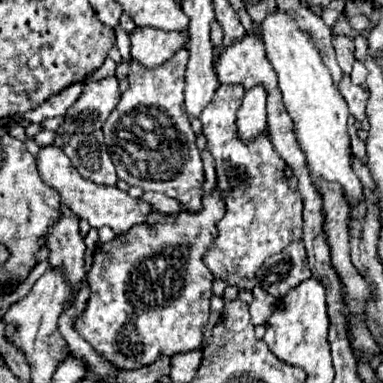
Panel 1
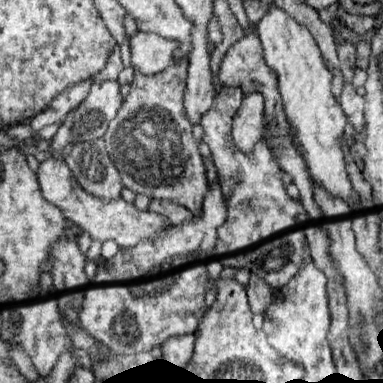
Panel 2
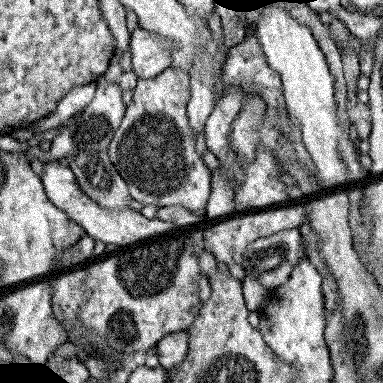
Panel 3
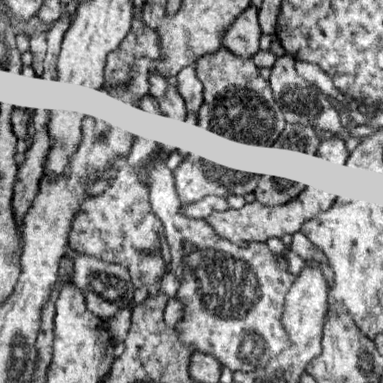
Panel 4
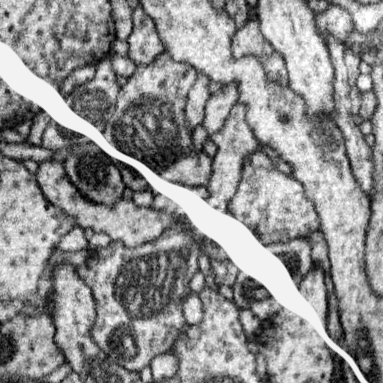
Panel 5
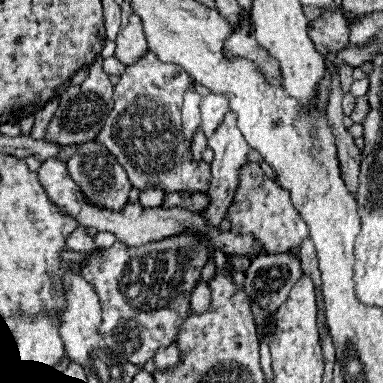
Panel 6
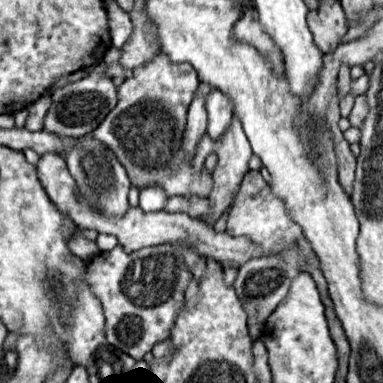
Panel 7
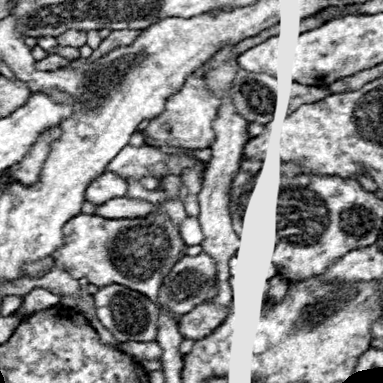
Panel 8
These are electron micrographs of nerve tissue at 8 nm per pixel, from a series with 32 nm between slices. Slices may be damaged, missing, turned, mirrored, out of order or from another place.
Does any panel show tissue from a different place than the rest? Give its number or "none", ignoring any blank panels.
none

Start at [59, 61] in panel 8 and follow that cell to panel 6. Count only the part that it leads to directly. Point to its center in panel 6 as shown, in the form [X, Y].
[346, 72]

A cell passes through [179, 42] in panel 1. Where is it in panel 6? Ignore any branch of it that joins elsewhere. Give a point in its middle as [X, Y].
[131, 42]

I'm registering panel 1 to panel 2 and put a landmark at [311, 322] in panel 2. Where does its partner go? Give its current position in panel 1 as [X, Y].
[309, 328]

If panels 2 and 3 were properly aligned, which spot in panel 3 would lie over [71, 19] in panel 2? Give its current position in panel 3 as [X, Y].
[74, 23]

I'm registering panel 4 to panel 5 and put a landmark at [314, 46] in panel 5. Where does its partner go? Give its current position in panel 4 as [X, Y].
[75, 39]

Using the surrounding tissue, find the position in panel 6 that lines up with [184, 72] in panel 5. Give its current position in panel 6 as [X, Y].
[175, 73]

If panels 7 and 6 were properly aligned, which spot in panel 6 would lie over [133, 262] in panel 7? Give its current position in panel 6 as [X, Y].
[131, 259]

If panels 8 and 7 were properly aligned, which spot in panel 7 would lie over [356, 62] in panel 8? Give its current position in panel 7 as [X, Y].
[281, 368]

